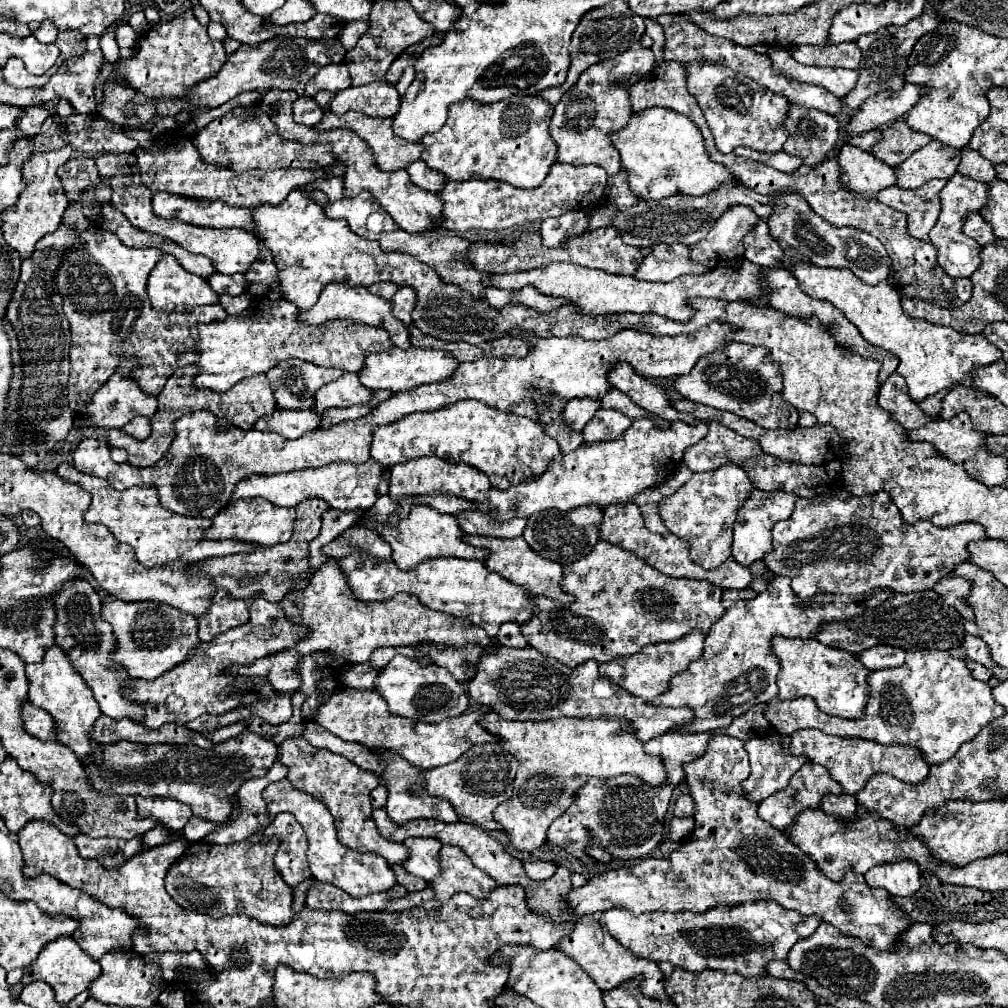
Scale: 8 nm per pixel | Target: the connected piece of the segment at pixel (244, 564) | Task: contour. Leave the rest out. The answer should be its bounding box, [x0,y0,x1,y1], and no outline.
[192,499,328,603]

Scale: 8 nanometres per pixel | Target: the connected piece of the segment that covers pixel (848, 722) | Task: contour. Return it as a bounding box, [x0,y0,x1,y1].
[764,651,1004,765]

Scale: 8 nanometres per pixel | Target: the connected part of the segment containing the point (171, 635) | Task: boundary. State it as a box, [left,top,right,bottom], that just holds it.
[102,595,200,679]

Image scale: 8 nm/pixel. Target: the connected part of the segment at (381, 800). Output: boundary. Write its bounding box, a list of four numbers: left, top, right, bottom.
[370,783,388,807]

